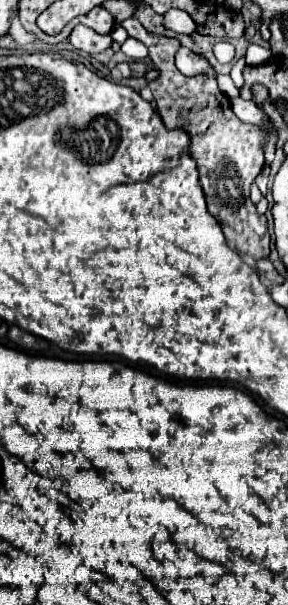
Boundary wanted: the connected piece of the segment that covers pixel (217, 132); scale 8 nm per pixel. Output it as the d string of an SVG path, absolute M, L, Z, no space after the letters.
M128 18L120 22L120 26L128 32L130 38L136 38L148 48L148 56L152 58L157 70L160 70L160 78L150 82L158 114L166 128L184 128L188 132L190 156L196 160L200 172L200 186L206 196L208 212L216 216L226 240L234 244L238 252L250 256L252 260L268 258L268 230L264 230L264 234L258 234L250 222L252 216L256 216L256 206L250 200L250 184L264 166L260 128L252 124L242 124L234 116L230 108L230 98L218 90L216 78L210 78L206 74L200 78L188 78L176 68L174 54L180 48L180 42L176 38L150 34L136 18Z

